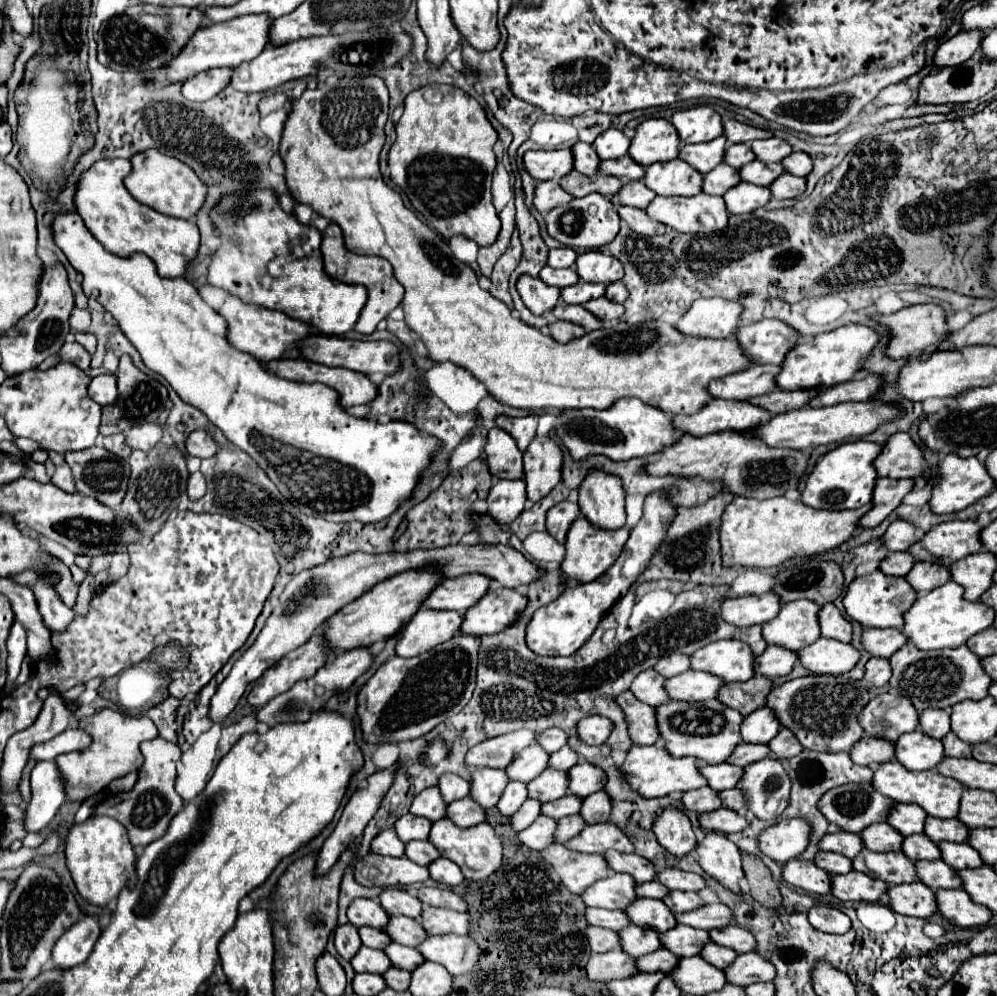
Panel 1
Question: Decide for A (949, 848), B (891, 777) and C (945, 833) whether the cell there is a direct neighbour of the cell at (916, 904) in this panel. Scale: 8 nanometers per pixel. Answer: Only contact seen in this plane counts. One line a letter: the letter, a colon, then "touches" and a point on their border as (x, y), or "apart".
A: apart
B: apart
C: apart

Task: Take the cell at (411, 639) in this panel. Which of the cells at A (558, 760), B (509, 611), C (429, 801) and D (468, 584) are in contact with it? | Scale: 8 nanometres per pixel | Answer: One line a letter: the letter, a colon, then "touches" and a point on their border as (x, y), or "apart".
A: apart
B: touches (462, 621)
C: apart
D: touches (445, 609)

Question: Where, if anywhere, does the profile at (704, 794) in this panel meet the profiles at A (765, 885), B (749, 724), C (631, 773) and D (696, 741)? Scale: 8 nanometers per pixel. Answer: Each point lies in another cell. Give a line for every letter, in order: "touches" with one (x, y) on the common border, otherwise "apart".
A: apart
B: apart
C: touches (696, 788)
D: apart

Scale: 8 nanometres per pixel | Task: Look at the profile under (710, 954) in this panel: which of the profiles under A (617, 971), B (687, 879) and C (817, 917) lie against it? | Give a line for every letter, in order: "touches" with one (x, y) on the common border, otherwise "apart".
A: apart
B: apart
C: apart

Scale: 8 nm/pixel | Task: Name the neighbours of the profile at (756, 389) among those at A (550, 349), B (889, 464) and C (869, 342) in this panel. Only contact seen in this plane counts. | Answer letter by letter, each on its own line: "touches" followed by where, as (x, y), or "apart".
A: touches (725, 376)
B: apart
C: touches (776, 378)

